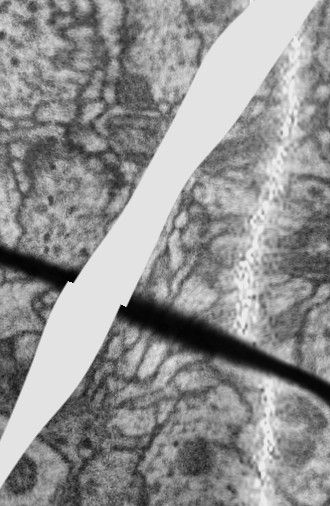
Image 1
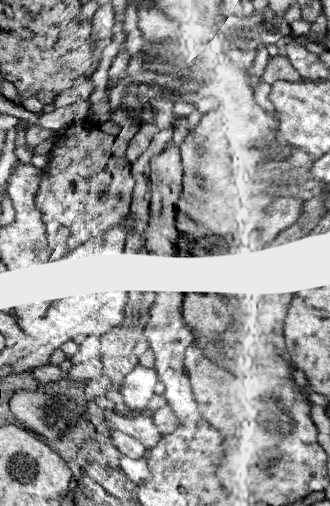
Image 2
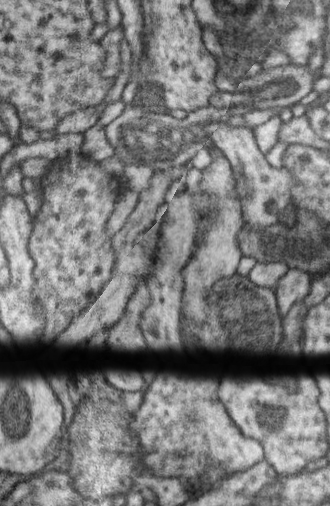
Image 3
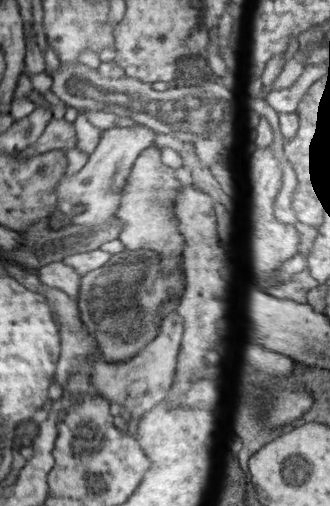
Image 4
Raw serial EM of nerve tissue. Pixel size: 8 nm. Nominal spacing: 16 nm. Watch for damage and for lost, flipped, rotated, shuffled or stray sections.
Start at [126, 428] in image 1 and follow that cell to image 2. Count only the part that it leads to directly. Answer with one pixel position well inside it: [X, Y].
[128, 445]

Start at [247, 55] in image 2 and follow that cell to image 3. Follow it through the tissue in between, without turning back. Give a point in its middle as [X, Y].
[257, 118]

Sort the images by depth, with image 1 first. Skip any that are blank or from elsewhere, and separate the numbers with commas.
1, 3, 4, 2

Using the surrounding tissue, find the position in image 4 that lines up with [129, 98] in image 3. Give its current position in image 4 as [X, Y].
[218, 73]

